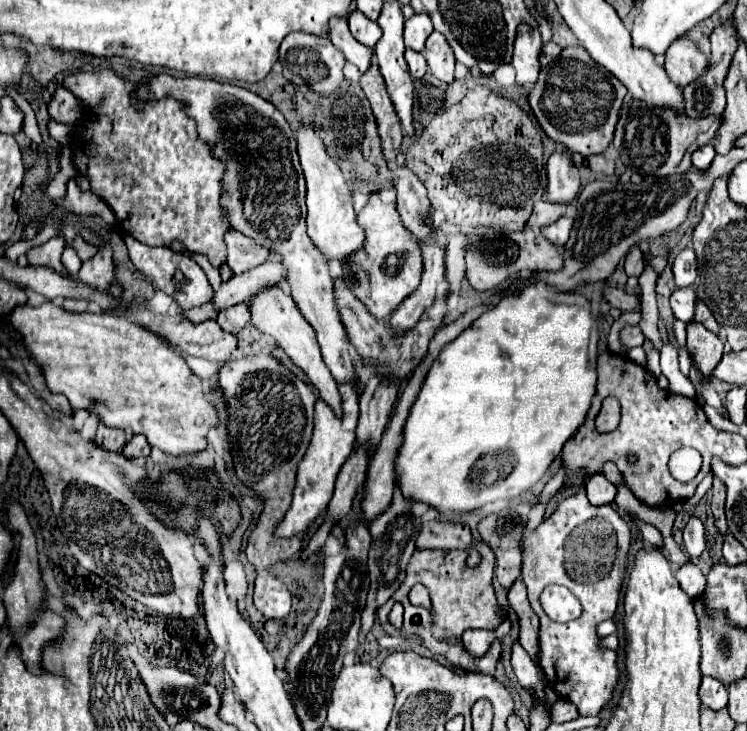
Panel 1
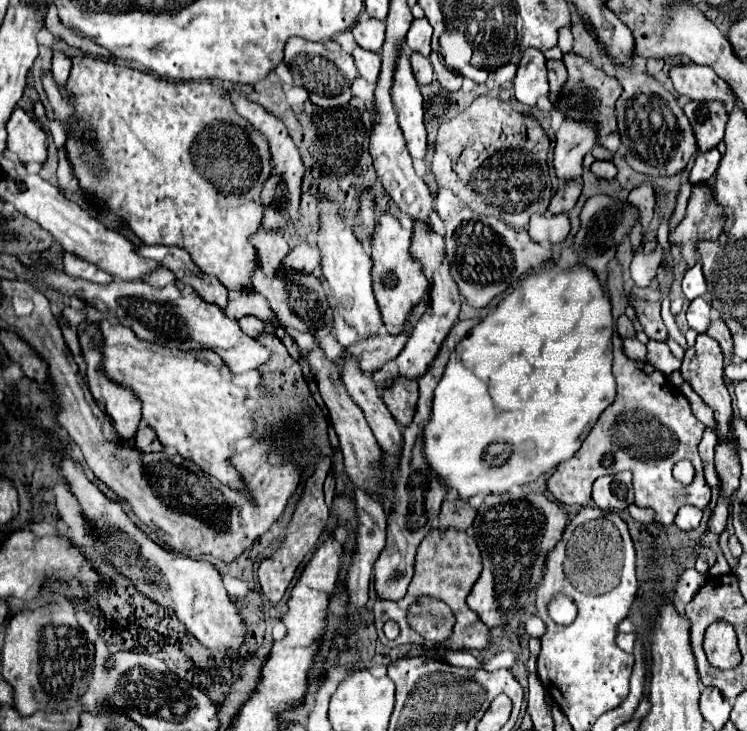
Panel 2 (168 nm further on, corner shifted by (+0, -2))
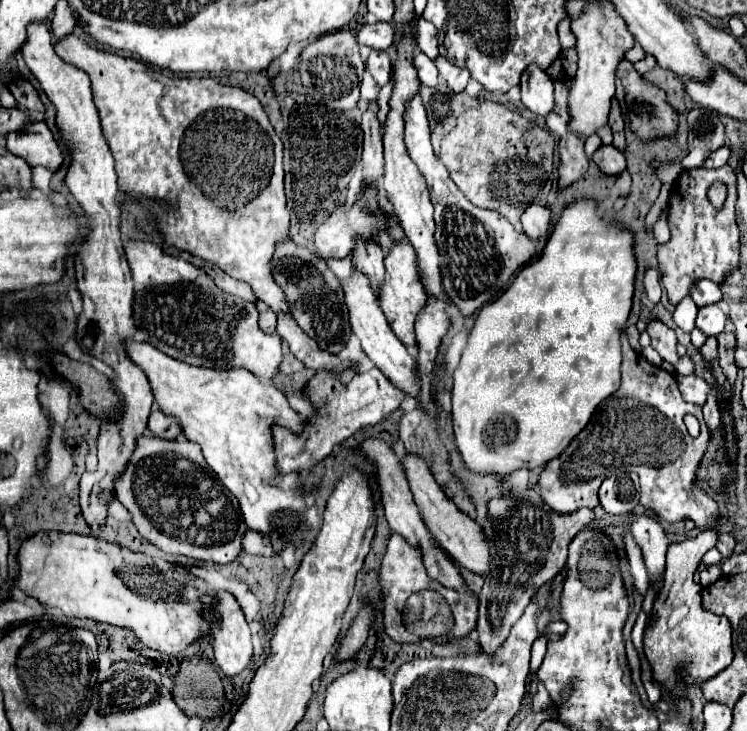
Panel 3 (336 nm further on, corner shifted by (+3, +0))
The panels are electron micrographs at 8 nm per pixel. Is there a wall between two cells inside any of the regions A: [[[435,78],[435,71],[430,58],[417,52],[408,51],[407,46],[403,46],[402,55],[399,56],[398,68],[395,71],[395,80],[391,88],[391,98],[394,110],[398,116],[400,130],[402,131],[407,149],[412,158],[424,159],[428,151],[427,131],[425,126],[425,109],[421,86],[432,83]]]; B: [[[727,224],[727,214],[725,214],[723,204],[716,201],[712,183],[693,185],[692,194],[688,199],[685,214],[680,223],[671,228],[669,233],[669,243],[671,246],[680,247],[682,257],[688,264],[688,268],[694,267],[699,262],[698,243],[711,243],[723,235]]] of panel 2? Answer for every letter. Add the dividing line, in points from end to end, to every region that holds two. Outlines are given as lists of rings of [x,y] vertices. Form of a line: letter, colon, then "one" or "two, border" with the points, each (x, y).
A: two, border (410, 52), (408, 56), (410, 68), (413, 77), (421, 85)
B: one

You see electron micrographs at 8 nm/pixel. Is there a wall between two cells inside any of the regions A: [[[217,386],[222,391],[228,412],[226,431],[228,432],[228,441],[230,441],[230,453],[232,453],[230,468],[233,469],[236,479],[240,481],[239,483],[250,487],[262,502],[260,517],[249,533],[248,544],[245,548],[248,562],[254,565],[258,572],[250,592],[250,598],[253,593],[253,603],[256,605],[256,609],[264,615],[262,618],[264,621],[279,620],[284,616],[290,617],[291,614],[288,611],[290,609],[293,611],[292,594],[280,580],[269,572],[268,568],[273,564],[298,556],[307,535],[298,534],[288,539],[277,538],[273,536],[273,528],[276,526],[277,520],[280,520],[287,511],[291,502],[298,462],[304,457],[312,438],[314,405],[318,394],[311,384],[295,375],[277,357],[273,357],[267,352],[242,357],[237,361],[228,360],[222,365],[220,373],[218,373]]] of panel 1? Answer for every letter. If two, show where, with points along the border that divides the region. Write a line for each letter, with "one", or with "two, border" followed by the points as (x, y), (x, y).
A: one

